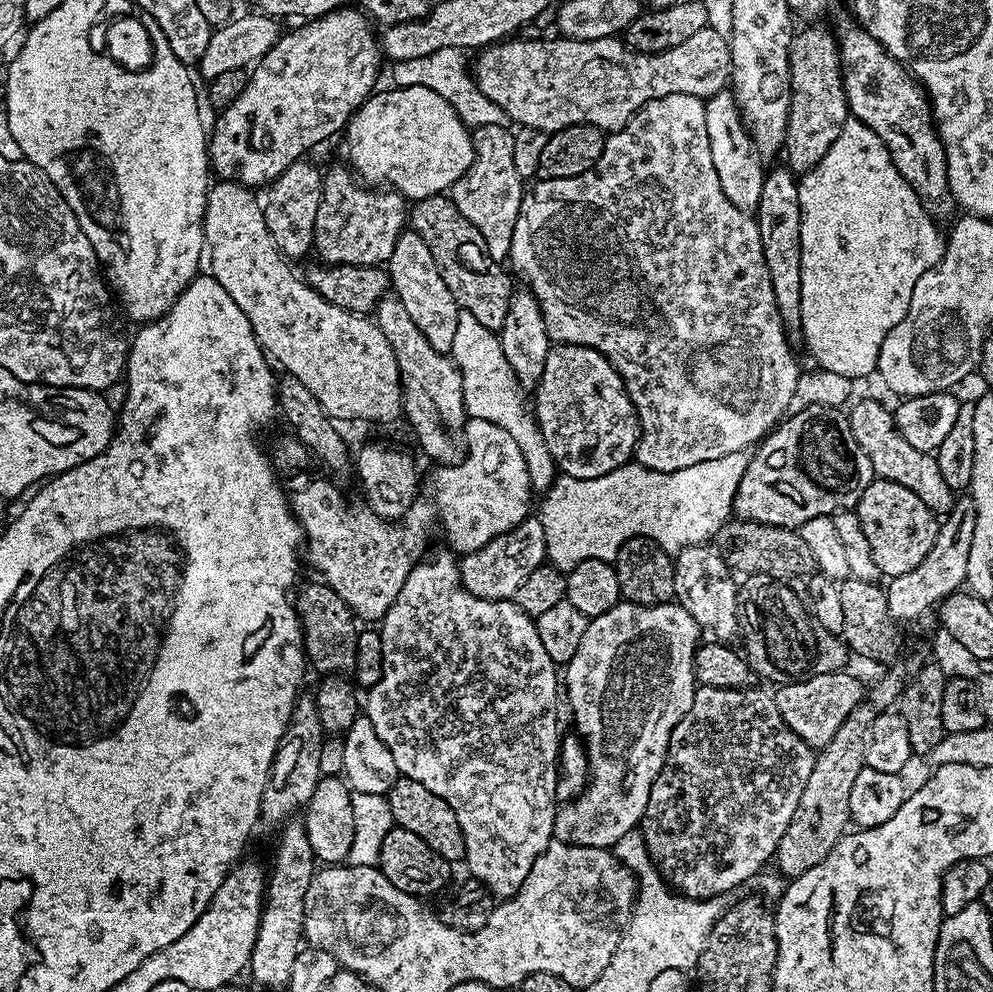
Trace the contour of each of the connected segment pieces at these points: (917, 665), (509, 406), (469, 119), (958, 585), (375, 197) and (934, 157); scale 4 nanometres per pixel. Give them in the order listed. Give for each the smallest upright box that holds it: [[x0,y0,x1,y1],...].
[[774,645,930,879],[450,309,547,496],[392,48,509,128],[886,498,975,622],[313,166,408,266],[838,18,954,222]]

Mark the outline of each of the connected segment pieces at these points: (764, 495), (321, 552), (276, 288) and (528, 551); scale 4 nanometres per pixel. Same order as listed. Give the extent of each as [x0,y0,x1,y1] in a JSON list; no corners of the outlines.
[[732,403,874,528],[290,479,432,622],[204,181,402,422],[460,516,545,601]]

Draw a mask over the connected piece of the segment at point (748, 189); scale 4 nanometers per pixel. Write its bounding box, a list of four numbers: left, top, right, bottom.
[705,89,765,213]

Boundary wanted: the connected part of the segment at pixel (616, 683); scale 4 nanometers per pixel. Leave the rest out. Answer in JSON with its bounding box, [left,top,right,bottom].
[552,602,702,849]

